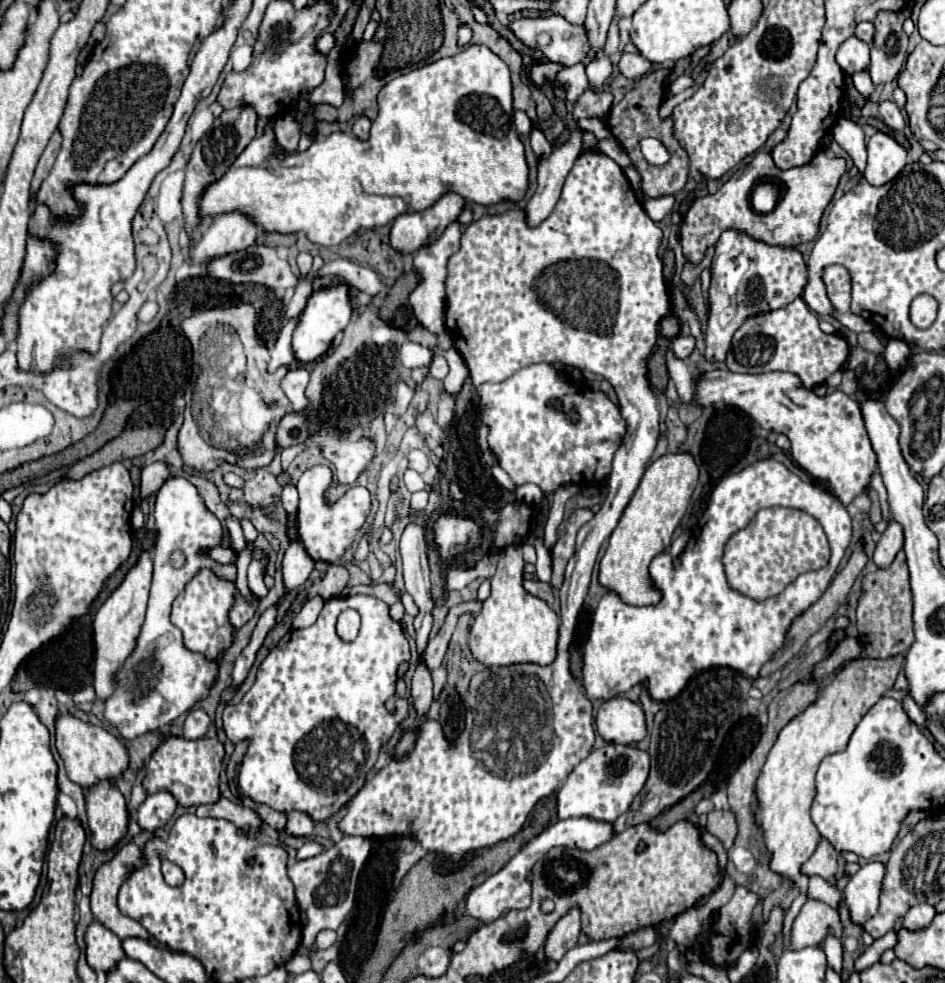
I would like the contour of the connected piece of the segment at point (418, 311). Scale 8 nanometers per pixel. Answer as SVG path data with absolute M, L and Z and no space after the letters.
M452 222L434 244L422 246L420 250L414 252L414 270L420 276L420 284L410 294L410 306L414 308L414 316L418 318L418 322L436 336L446 332L446 286L444 286L446 262L458 250L458 246L460 246L460 224Z

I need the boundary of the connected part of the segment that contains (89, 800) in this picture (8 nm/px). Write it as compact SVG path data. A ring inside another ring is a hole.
M100 782L86 794L86 812L88 812L88 826L90 826L90 844L96 850L110 850L114 848L128 832L128 810L124 796L120 790L110 782Z

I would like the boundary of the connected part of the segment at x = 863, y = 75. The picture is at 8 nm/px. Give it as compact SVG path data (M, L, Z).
M868 70L854 72L854 74L852 74L852 82L854 82L854 86L860 90L860 94L866 99L870 97L875 89L874 84L872 84L870 74L868 74Z

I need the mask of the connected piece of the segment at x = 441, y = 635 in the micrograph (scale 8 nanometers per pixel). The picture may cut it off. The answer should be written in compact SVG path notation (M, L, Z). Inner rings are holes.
M478 600L478 602L460 604L460 606L456 606L456 608L452 608L452 610L448 612L448 618L446 618L444 628L438 632L438 636L436 636L436 638L428 640L428 644L426 644L424 652L420 654L420 660L418 660L418 662L420 662L420 664L424 664L424 666L428 668L428 672L436 670L436 668L442 664L442 658L444 658L444 654L446 654L448 640L450 640L450 636L452 636L452 630L454 630L454 626L456 626L458 616L460 616L462 612L478 612L478 610L480 610L480 606L482 606L482 602Z

